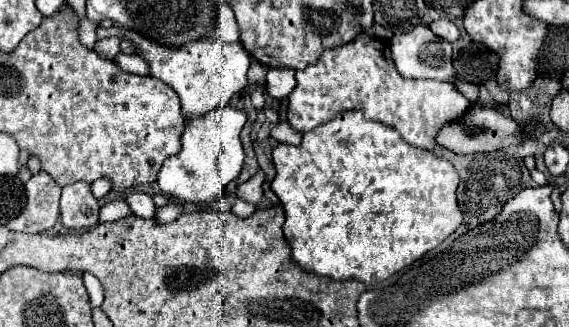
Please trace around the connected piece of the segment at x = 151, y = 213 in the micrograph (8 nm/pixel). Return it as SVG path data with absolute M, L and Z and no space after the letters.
M132 193L126 197L126 201L130 203L132 207L132 213L142 217L142 219L154 219L156 217L156 203L152 199L152 195L146 195L146 193Z

